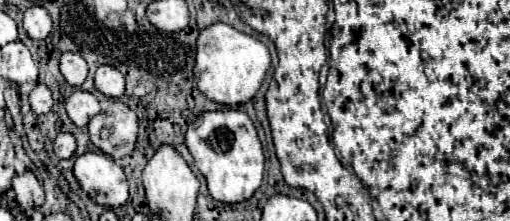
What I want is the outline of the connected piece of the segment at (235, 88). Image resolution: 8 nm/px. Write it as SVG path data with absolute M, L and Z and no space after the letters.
M213 23L205 27L197 37L193 75L197 81L197 89L215 103L235 107L251 101L261 87L269 67L271 57L267 47L257 37L241 33L227 23Z

